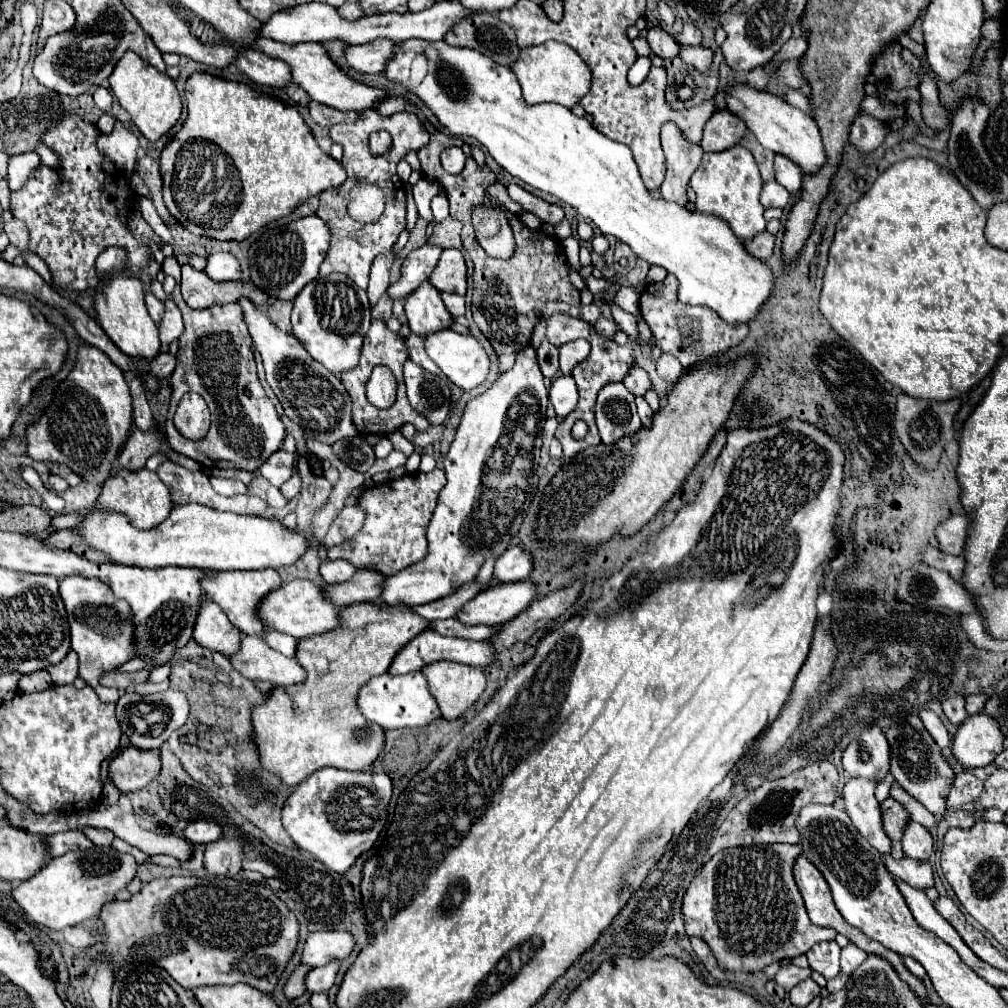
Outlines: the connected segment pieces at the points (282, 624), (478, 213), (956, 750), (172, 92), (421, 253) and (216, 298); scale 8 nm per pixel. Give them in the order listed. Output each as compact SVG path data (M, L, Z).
M293 580L281 584L277 590L269 592L257 606L257 618L269 628L293 638L305 638L309 634L321 634L339 624L339 608L335 608L323 594L321 586L311 580Z
M477 206L473 210L473 226L489 256L509 258L513 254L513 234L501 208Z
M983 712L969 716L951 742L951 754L965 770L991 764L1001 750L1003 734L999 724Z
M127 50L121 62L117 62L113 74L109 76L109 84L121 108L129 112L131 122L139 128L139 132L149 142L157 142L163 134L167 134L177 124L181 116L181 98L175 88L175 82L167 74L153 70L153 66L149 66L145 60L137 58L133 50Z
M429 244L421 246L419 250L413 250L403 262L401 278L387 288L385 292L387 298L391 298L393 302L407 298L423 280L429 278L429 274L433 272L439 260L439 254L441 254L441 248L429 246Z
M189 264L181 266L181 292L189 308L209 308L215 304L237 302L241 296L247 296L255 306L265 306L267 296L257 290L253 284L243 282L215 282L207 278L205 272L195 270Z

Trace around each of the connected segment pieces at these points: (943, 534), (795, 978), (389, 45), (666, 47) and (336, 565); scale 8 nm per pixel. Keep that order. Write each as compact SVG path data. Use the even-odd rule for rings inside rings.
M951 516L943 524L937 526L937 540L941 544L941 550L947 554L963 554L965 542L969 534L969 516Z
M789 964L787 968L781 968L775 976L775 982L779 986L783 986L785 990L791 990L793 986L797 986L797 982L803 982L805 978L811 978L811 968L797 968L793 964Z
M377 40L363 46L345 48L347 66L361 74L379 74L385 68L385 62L391 58L395 44L389 40Z
M651 28L647 32L647 40L649 40L651 50L655 52L655 56L659 56L663 62L667 62L669 58L675 58L677 52L679 52L679 44L665 30Z
M335 560L335 562L325 562L325 564L321 564L319 572L321 572L321 576L323 576L327 582L343 582L343 580L353 578L355 566L349 564L349 562L345 562L345 560Z

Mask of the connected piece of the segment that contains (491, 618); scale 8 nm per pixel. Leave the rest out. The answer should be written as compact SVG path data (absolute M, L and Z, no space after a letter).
M527 580L513 584L497 584L481 590L457 612L457 620L469 626L497 626L521 614L535 596L535 586Z

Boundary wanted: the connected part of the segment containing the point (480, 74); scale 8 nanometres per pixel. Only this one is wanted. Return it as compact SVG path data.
M431 42L431 46L437 50L437 58L427 60L429 72L415 88L415 96L425 102L449 134L477 140L511 176L567 202L581 216L595 222L605 236L615 236L619 242L629 244L639 258L649 264L663 266L669 274L677 276L679 298L683 304L709 306L721 314L725 322L749 322L755 316L773 288L773 276L761 260L747 254L741 240L737 240L725 222L697 210L691 212L687 208L679 208L677 204L649 194L641 182L633 154L625 144L603 136L585 118L571 114L565 106L527 106L519 80L507 66L495 64L491 58L485 58L481 52L471 48L455 48L445 42Z

